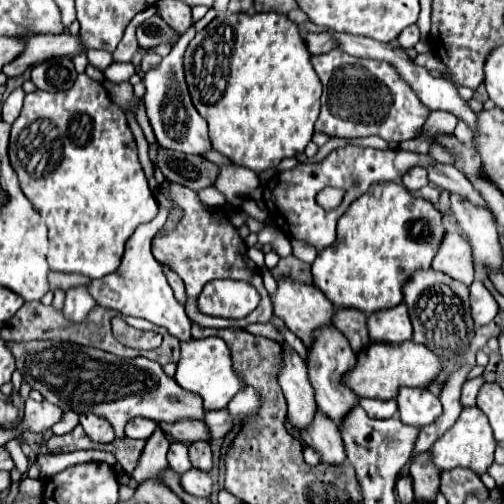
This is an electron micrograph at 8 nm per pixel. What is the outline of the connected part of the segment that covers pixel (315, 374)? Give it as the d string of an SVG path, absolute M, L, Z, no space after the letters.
M322 328L316 334L312 348L308 348L306 366L308 366L308 378L316 390L318 410L324 412L328 418L332 418L332 422L340 428L340 422L344 422L344 418L348 416L348 410L352 410L352 406L358 404L358 396L344 384L344 374L348 374L348 370L356 366L356 354L352 352L348 340L336 328L332 330Z

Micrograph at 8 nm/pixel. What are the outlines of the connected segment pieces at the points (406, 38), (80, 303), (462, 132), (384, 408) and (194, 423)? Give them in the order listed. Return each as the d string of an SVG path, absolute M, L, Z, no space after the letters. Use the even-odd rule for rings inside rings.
M412 24L412 26L408 26L404 32L400 32L400 36L398 36L398 44L402 46L402 48L414 48L414 44L420 40L420 32L418 32L418 26L416 24Z
M78 286L78 288L70 288L66 292L66 304L64 304L64 316L70 320L70 322L84 322L84 318L88 316L88 312L96 306L94 298L86 292L84 286Z
M461 120L458 121L458 124L453 132L459 141L463 142L473 142L474 133L473 131Z
M360 398L360 406L366 410L370 418L386 420L392 418L398 412L398 406L394 400L370 400L370 398Z
M182 418L180 422L158 422L158 428L178 442L196 442L208 438L208 428L202 424L202 420Z

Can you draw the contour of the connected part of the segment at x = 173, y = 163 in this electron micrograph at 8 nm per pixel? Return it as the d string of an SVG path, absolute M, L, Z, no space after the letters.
M156 144L156 148L156 168L164 174L168 182L178 182L182 186L188 186L190 190L202 190L206 186L212 186L218 172L216 164L208 162L202 156L188 156L184 152L162 148L160 144Z

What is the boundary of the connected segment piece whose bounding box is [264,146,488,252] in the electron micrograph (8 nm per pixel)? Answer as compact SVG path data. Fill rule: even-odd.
M346 146L330 152L322 162L318 164L298 164L292 170L276 174L264 188L264 204L268 208L270 220L282 230L288 238L306 242L314 246L318 252L332 246L336 240L336 222L338 218L348 210L350 202L368 192L370 186L380 182L398 182L412 166L424 166L428 170L428 178L432 186L444 188L450 194L458 194L460 198L468 200L474 206L488 208L484 198L480 198L480 192L468 182L468 178L456 170L454 166L434 162L428 154L416 154L416 152L404 152L404 150L374 150L374 148L362 148L362 146ZM352 180L358 180L360 184L352 188ZM326 186L338 186L344 188L344 200L334 210L324 210L316 202L316 194Z

